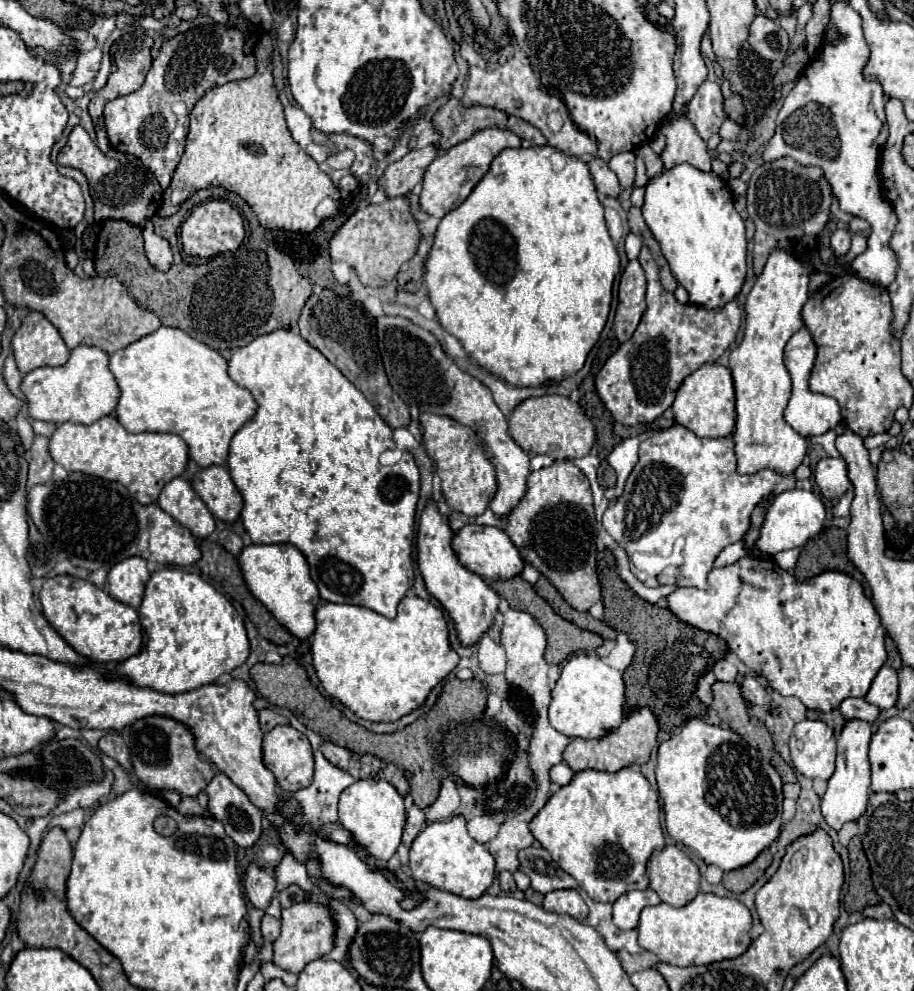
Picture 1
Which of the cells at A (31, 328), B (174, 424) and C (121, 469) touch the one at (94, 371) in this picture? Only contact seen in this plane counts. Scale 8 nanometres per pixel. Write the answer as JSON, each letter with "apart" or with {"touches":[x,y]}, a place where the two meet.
{"A":{"touches":[49,365]},"B":{"touches":[115,382]},"C":{"touches":[84,424]}}

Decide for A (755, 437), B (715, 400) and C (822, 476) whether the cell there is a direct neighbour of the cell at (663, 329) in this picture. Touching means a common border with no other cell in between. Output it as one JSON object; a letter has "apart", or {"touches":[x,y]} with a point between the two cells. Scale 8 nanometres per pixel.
{"A":{"touches":[743,314]},"B":{"touches":[688,374]},"C":"apart"}

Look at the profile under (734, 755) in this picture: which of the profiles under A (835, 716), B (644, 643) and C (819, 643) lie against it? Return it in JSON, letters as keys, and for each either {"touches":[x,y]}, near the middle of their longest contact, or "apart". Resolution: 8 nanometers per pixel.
{"A":"apart","B":{"touches":[687,720]},"C":"apart"}

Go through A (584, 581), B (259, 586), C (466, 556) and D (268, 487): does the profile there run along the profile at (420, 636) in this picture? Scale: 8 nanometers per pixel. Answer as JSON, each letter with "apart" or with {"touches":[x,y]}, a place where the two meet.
{"A":"apart","B":{"touches":[315,619]},"C":"apart","D":{"touches":[370,608]}}

